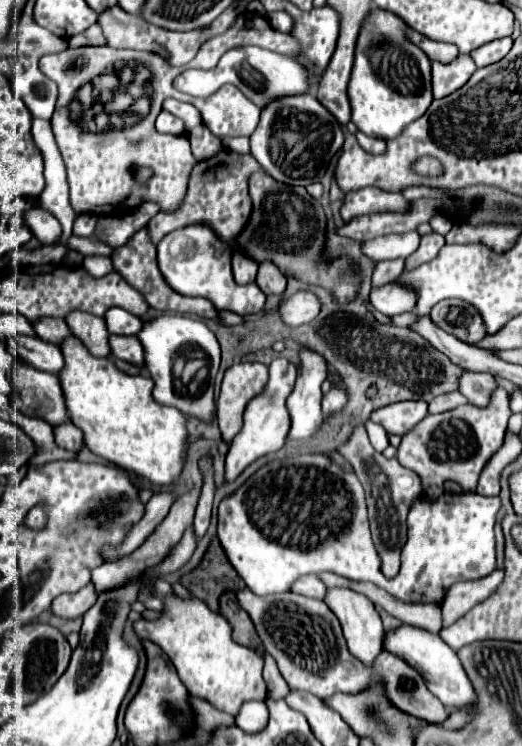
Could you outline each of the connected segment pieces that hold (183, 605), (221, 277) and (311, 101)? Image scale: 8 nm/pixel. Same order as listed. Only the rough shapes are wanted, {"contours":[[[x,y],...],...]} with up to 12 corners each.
{"contours":[[[197,598],[135,622],[191,696],[237,716],[267,698],[263,658]],[[207,226],[163,238],[157,262],[183,296],[257,314],[265,294],[233,280],[227,242]],[[313,94],[273,102],[251,154],[275,180],[321,182],[345,136]]]}

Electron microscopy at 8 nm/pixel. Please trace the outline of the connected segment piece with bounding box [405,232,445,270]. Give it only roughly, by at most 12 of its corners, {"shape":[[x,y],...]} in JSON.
{"shape":[[441,234],[423,236],[419,250],[405,260],[411,270],[437,258],[445,244]]}

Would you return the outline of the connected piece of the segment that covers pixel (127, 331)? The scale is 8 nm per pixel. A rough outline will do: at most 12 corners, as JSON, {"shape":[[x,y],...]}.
{"shape":[[109,310],[105,322],[111,334],[137,336],[143,322],[125,310]]}

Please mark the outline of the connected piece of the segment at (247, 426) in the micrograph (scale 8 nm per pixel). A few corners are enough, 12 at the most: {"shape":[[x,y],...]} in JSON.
{"shape":[[269,366],[267,394],[247,406],[229,444],[223,484],[257,458],[281,450],[289,430],[285,400],[297,366]]}

